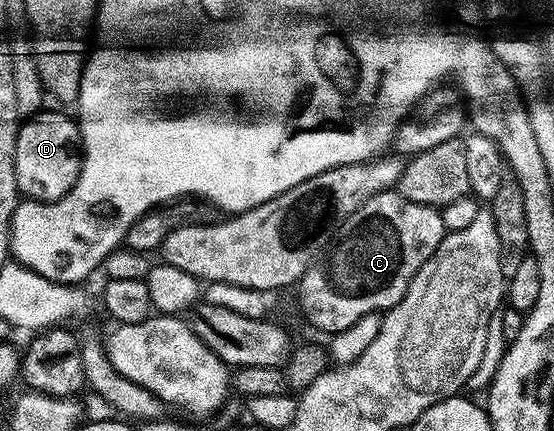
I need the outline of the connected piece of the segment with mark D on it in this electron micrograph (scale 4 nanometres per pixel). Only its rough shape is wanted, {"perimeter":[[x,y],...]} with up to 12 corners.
{"perimeter":[[39,110],[16,134],[24,197],[60,200],[79,177],[77,124]]}

